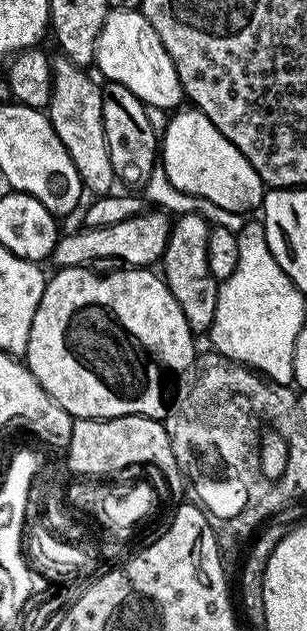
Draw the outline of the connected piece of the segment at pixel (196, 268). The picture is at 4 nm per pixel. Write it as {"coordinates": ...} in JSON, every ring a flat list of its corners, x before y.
{"coordinates":[[196,210,185,216,175,217,162,257,164,285,170,290,170,294,174,294,174,302,182,306,182,314,186,314,186,322,194,334,207,333,211,329,214,310,218,307,218,281,210,274,210,262,206,262,209,227,209,221]]}

